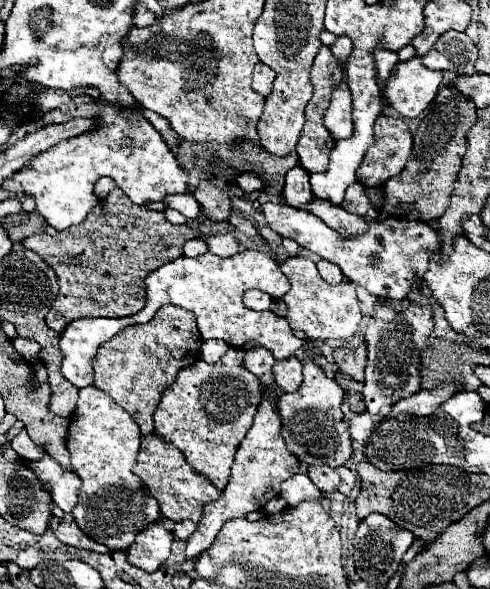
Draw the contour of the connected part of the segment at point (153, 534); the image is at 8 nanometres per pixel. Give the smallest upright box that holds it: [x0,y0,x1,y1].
[127,518,175,572]

